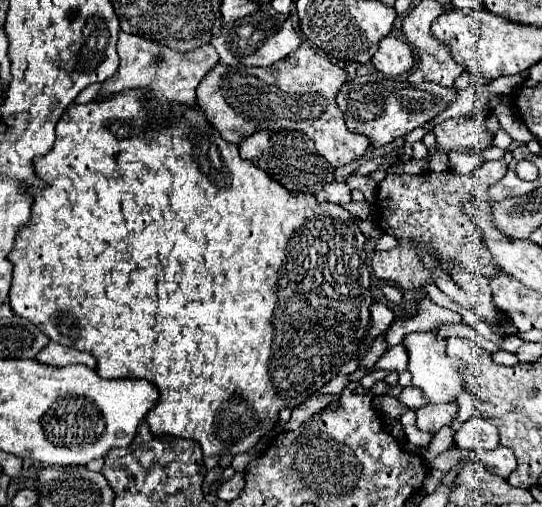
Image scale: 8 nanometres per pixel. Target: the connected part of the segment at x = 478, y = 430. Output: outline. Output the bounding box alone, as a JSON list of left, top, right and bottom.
[455,415,500,451]

